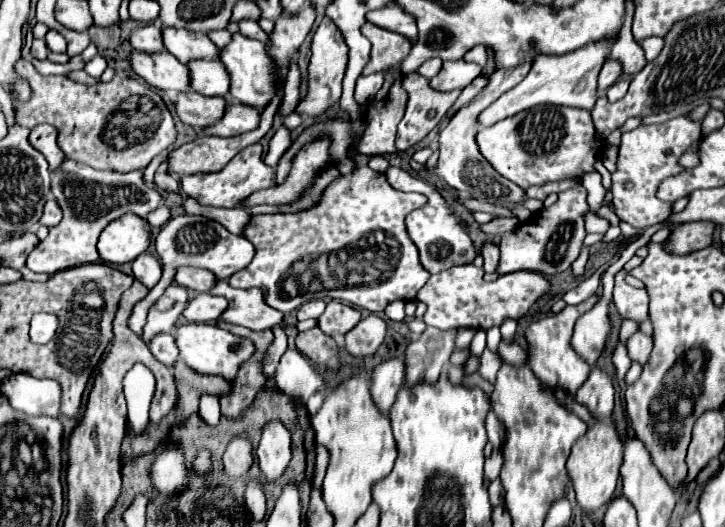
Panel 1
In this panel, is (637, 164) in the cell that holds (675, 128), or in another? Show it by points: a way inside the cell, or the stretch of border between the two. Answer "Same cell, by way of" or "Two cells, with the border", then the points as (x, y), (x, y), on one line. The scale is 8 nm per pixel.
Same cell, by way of (659, 145)

